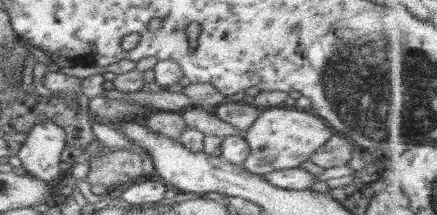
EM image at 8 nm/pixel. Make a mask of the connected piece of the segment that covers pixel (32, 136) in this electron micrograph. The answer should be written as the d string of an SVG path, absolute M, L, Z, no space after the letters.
M45 121L31 128L17 156L27 175L41 181L58 183L66 172L61 166L61 156L66 145L65 131L54 122Z

